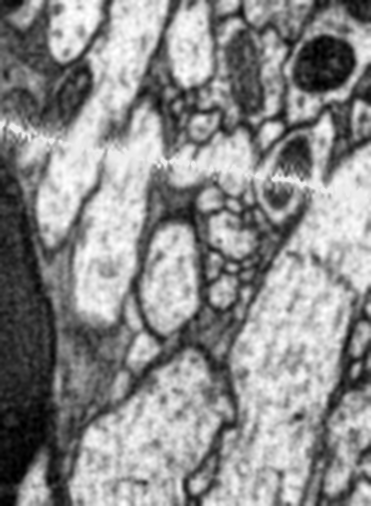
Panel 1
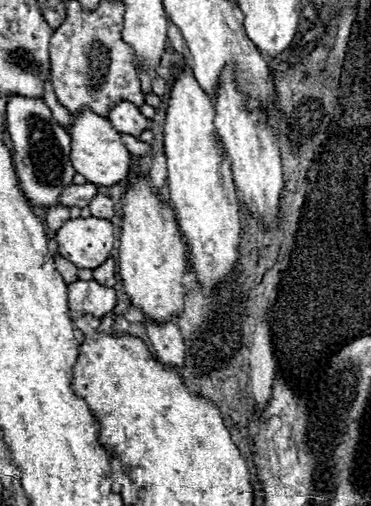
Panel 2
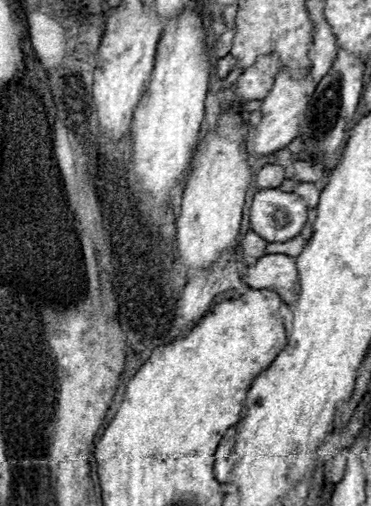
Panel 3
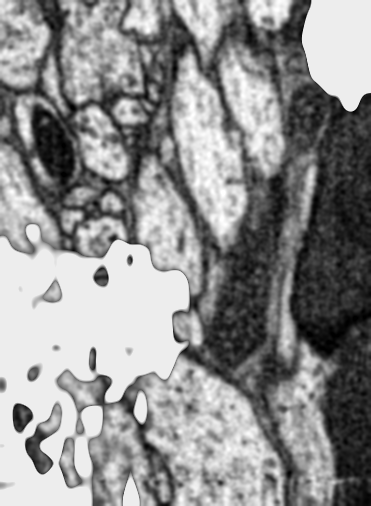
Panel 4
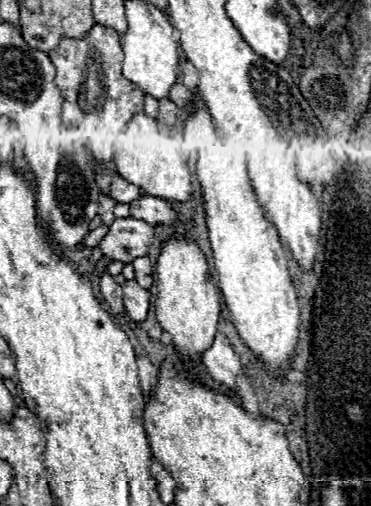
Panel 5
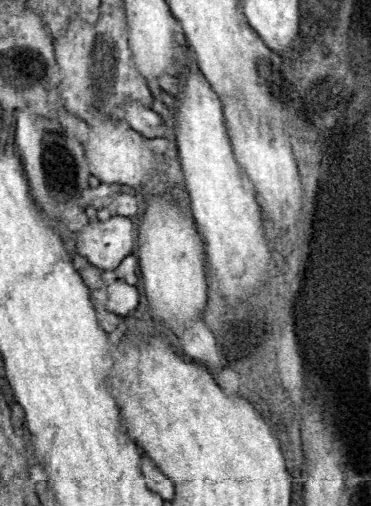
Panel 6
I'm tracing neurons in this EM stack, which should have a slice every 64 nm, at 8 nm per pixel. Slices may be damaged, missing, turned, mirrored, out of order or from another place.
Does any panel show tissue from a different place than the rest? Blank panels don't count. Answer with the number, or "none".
none

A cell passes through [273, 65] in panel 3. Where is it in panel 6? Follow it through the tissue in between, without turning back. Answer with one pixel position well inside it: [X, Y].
[144, 120]

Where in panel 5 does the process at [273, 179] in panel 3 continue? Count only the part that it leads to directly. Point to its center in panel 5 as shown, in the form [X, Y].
[156, 211]

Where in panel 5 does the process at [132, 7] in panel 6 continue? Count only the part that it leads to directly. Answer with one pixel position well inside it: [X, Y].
[151, 55]

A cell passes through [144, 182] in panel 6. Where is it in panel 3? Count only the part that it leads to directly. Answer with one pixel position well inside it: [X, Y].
[281, 111]

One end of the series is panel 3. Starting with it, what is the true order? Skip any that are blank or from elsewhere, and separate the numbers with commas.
3, 4, 2, 6, 1, 5

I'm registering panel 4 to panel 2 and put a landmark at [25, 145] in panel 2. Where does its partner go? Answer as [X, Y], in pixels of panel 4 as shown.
[36, 150]

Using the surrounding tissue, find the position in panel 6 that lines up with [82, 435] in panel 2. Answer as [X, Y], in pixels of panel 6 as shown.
[114, 435]

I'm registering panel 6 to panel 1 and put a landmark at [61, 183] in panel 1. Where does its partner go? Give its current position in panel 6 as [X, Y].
[277, 178]

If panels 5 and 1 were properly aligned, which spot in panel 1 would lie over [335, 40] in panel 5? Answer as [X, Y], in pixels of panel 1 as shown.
[0, 56]

